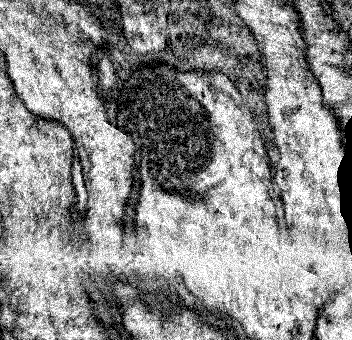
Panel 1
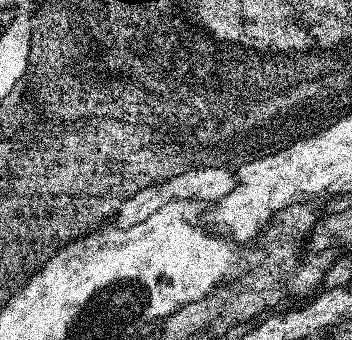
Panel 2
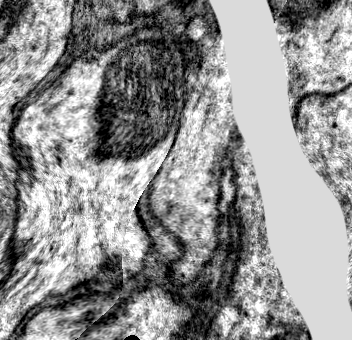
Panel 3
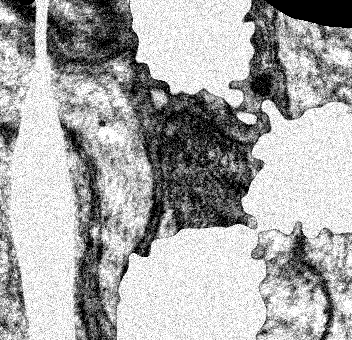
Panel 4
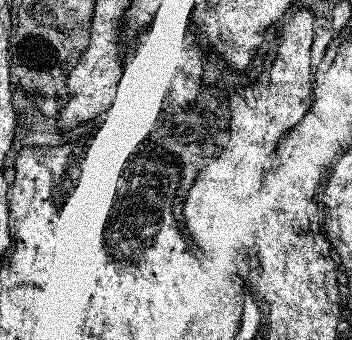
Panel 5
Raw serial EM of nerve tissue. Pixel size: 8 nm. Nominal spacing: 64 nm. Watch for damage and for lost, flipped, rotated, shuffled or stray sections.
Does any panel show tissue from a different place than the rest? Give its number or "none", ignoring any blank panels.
2

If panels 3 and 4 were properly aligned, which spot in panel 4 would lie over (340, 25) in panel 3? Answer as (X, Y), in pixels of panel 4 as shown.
(17, 48)

